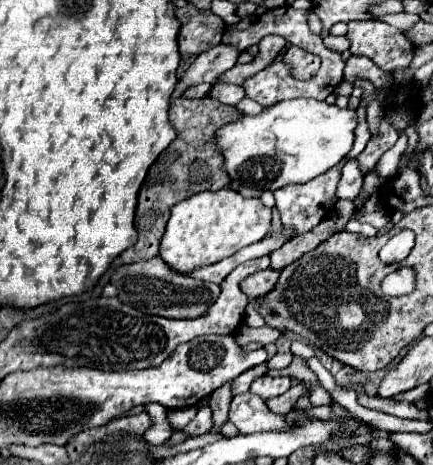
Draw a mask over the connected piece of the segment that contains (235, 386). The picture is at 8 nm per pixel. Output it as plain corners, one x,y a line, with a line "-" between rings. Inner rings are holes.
258,365
258,367
252,367
250,371
244,371
242,375
238,375
238,377
232,381
232,395
246,393
248,387
250,387
250,383
252,383
256,377
264,375
264,373
266,373
266,365

